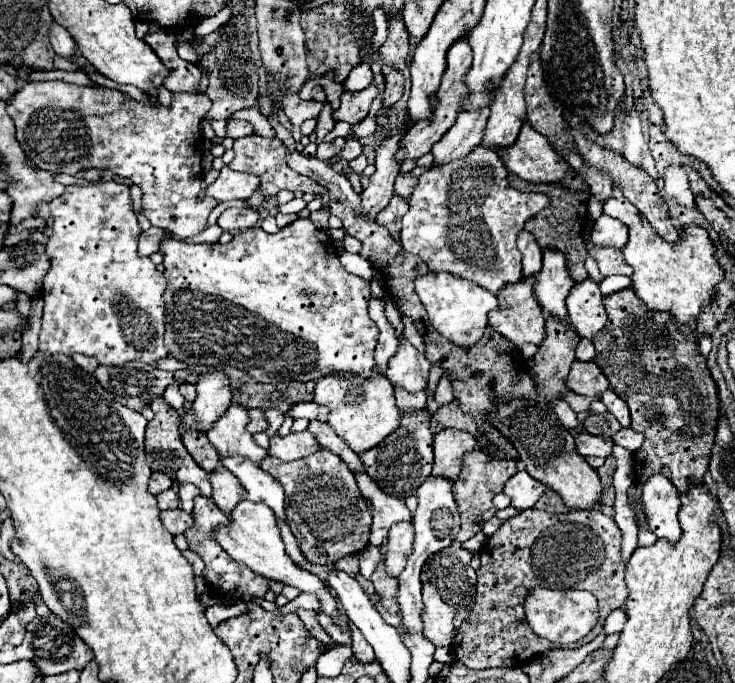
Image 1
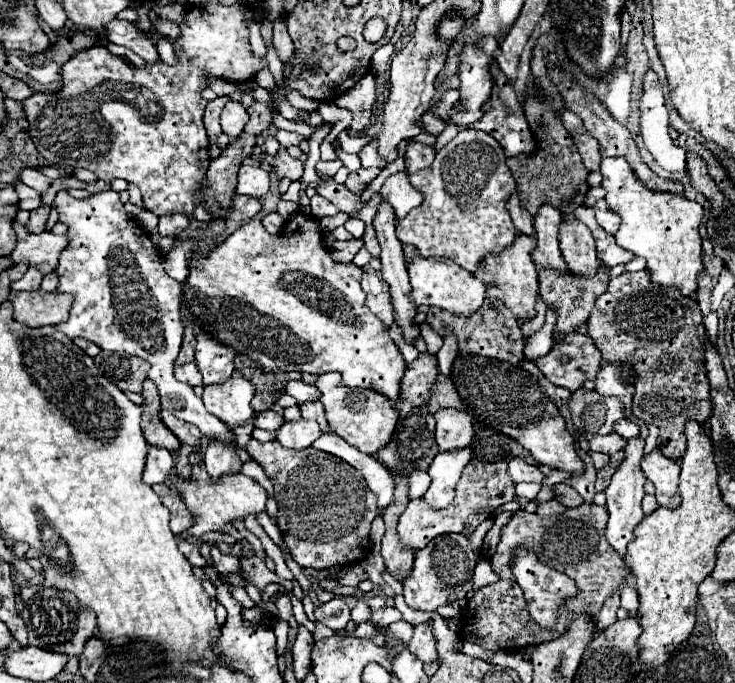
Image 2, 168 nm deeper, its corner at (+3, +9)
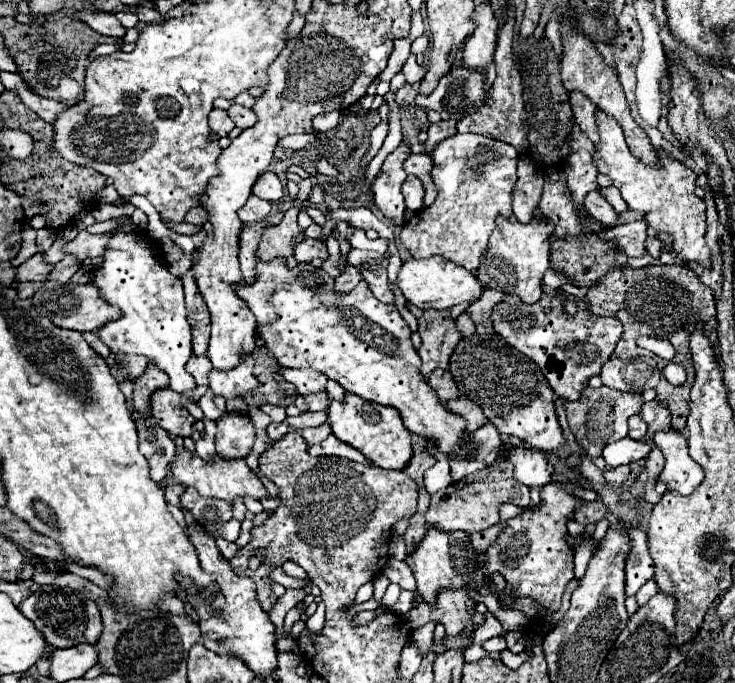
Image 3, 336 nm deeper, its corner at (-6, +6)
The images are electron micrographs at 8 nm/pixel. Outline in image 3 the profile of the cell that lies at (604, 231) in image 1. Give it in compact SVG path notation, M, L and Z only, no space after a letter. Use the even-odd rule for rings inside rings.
M599 191L587 193L585 199L583 199L583 203L585 203L585 209L587 209L597 221L601 221L603 225L607 225L607 227L617 225L617 221L619 221L619 219L617 219L617 211L607 203L605 197L599 195Z

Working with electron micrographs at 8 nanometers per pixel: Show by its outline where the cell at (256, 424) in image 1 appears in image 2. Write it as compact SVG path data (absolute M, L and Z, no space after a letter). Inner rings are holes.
M272 410L258 412L258 414L256 414L256 418L254 418L254 426L264 428L264 430L278 430L282 422L284 422L284 418L282 418L282 416L278 416L278 414L276 414L276 412L272 412Z

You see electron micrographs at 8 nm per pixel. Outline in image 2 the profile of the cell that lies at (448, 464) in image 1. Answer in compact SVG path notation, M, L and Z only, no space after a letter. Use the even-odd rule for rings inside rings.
M444 408L434 414L436 418L436 442L438 450L460 450L472 442L472 418L468 412Z

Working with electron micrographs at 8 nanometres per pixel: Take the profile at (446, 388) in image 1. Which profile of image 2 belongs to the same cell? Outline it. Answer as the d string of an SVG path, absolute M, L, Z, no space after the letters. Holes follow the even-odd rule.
M452 334L444 340L444 346L440 348L440 352L436 354L436 360L438 360L438 374L442 376L450 376L452 374L452 364L456 360L456 352L458 352L458 346L456 346L456 340L452 338Z

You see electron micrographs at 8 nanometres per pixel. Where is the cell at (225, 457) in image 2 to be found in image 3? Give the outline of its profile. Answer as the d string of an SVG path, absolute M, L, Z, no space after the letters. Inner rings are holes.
M225 411L217 421L215 447L217 453L225 459L247 457L255 443L255 427L249 415L237 411Z

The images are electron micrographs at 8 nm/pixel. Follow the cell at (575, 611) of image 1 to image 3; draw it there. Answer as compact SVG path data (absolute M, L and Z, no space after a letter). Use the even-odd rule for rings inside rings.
M551 481L549 485L541 487L541 503L535 509L525 509L517 517L509 519L497 541L485 551L489 569L487 581L491 585L491 593L497 591L493 583L495 573L501 573L507 581L505 589L501 593L495 593L499 603L501 597L505 601L531 597L545 609L561 607L565 585L573 579L573 549L565 541L567 521L573 519L581 503L583 501L571 489L565 489L559 481Z

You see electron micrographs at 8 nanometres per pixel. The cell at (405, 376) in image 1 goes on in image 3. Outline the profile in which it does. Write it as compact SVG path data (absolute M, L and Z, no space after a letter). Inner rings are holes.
M401 143L381 165L379 175L373 181L373 197L375 197L375 205L379 207L379 211L389 217L395 223L403 221L403 213L405 213L405 203L403 203L403 195L401 195L401 185L407 177L407 173L403 171L403 163L405 159L411 155L411 147L407 143Z

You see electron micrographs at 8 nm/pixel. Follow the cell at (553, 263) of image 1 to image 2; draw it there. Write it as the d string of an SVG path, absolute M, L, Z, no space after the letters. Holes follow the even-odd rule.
M544 206L544 210L540 210L540 214L536 214L536 218L534 218L536 248L532 250L532 260L536 266L566 272L566 262L562 258L559 247L561 222L560 211L552 210L552 206Z

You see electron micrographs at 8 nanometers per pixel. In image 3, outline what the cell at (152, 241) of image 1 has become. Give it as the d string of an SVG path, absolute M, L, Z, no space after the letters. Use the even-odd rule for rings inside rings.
M195 207L187 213L185 217L187 223L195 223L195 225L205 225L207 223L207 211L203 207Z

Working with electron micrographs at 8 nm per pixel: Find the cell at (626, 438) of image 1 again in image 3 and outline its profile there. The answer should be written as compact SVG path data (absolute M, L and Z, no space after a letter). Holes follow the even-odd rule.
M633 415L629 419L629 437L631 439L643 439L647 433L647 423L641 419L641 415Z

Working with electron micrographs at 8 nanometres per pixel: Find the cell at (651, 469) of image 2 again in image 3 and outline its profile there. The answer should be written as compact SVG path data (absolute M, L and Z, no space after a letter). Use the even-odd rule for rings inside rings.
M677 429L657 431L653 437L655 445L665 455L665 467L659 473L659 479L667 483L667 489L677 491L681 495L693 493L697 485L703 481L701 465L695 463L687 449L687 439Z

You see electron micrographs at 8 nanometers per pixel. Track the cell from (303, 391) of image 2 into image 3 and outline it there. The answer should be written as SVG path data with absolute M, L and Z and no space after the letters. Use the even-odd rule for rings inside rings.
M279 367L279 373L283 375L285 381L289 381L297 387L299 395L319 393L319 391L325 389L325 383L327 383L327 375L323 375L315 369L285 369L285 367Z

